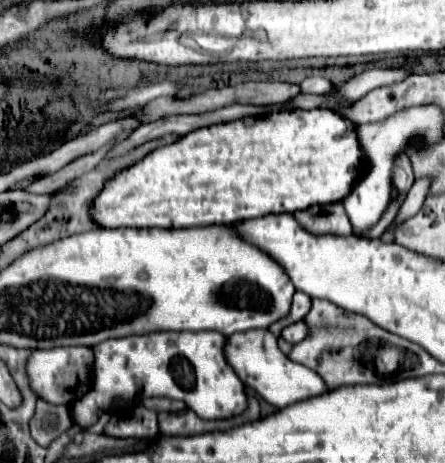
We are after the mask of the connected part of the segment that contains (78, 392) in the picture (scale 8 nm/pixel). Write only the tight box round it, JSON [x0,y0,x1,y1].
[27,346,93,404]

